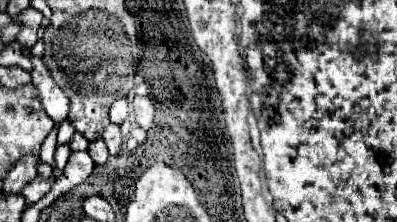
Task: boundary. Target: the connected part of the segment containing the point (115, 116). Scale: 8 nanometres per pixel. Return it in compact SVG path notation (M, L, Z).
M121 98L117 102L113 102L111 110L109 110L109 120L113 124L123 124L123 120L127 118L127 100Z

